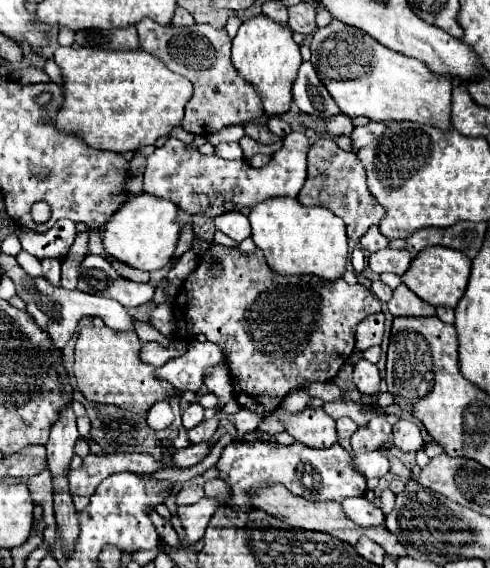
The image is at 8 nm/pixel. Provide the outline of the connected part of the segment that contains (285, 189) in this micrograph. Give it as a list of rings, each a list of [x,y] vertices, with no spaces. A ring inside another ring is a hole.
[[[292,131],[282,139],[282,147],[272,155],[272,161],[264,167],[252,167],[248,161],[226,161],[216,155],[202,155],[194,147],[186,147],[178,139],[168,139],[164,145],[156,147],[152,155],[148,155],[148,165],[144,173],[144,191],[148,195],[154,195],[158,199],[172,201],[178,209],[190,213],[190,215],[204,215],[204,217],[218,217],[226,211],[242,211],[250,209],[256,203],[262,203],[262,199],[270,197],[296,197],[306,181],[306,153],[310,149],[308,137],[302,131]]]

